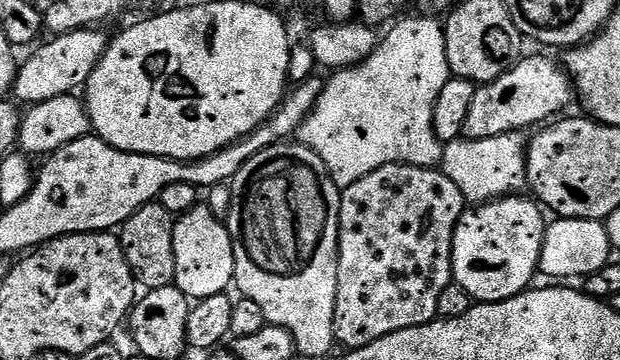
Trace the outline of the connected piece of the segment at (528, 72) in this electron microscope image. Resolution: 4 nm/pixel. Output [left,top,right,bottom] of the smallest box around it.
[465,57,574,140]

